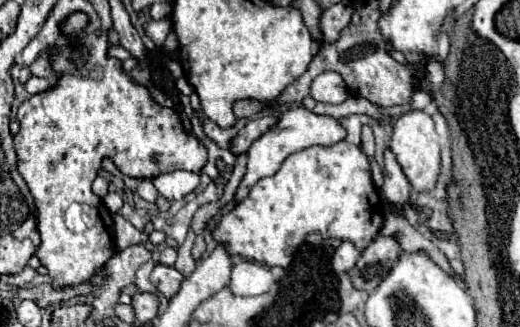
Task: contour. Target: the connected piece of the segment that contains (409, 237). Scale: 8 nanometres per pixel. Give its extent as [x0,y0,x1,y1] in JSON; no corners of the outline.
[382,205,464,285]

